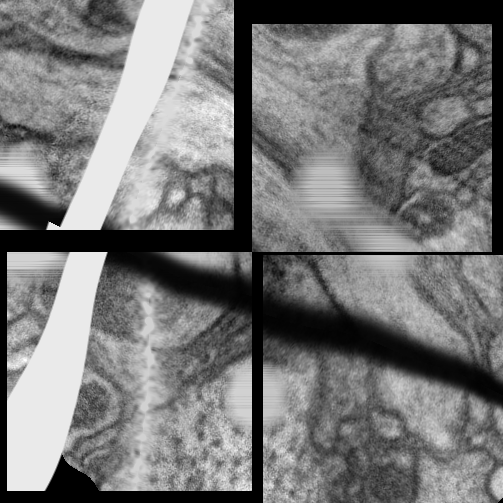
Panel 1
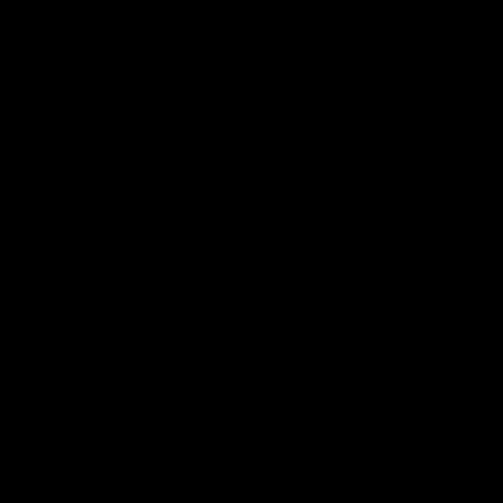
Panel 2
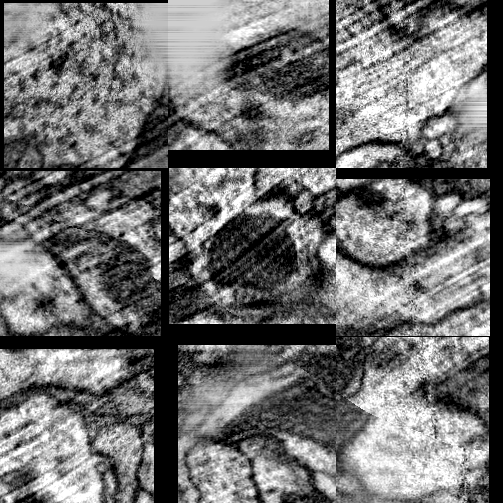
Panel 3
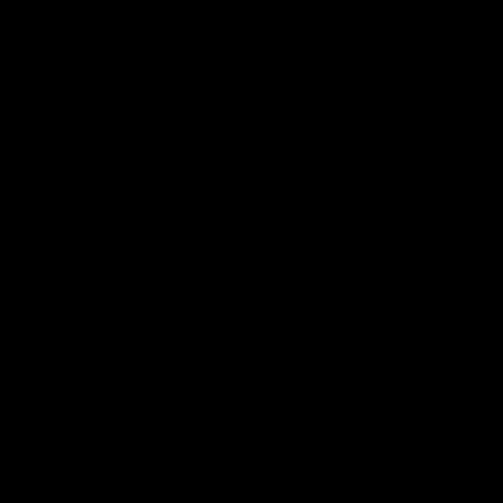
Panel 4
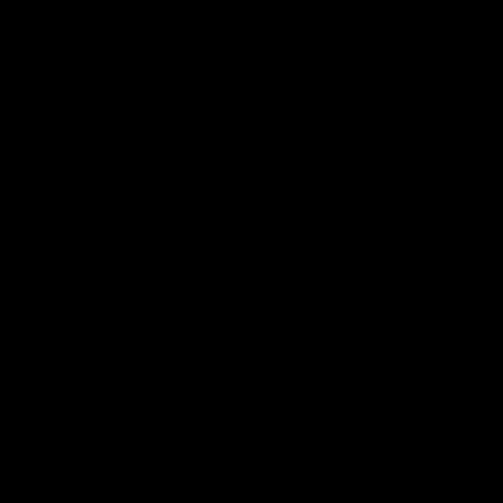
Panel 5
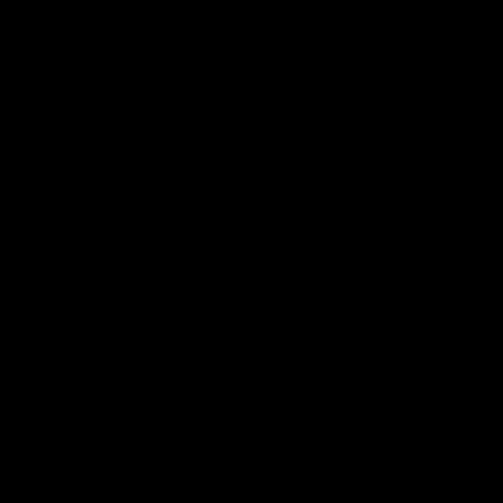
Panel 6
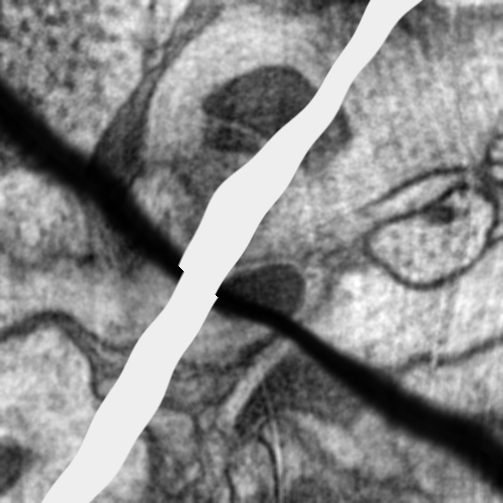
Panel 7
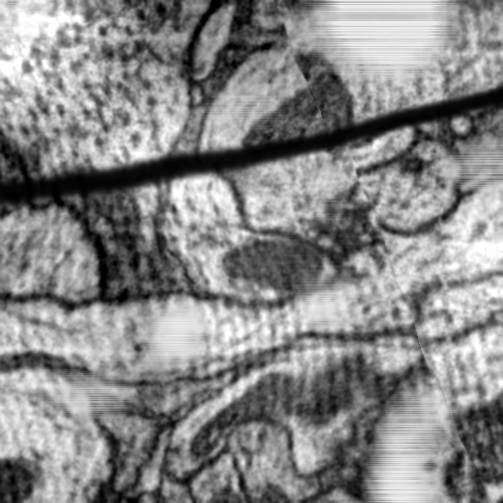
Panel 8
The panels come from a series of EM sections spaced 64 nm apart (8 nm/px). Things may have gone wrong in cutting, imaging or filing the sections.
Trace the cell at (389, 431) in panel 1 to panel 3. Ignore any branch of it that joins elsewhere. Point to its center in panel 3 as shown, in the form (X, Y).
(12, 232)

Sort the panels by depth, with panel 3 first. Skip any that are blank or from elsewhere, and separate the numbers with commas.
3, 7, 8, 1

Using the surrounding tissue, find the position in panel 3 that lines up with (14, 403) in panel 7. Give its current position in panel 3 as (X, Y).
(11, 465)

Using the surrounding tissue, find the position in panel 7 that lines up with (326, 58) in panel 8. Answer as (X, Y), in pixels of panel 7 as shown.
(295, 69)

